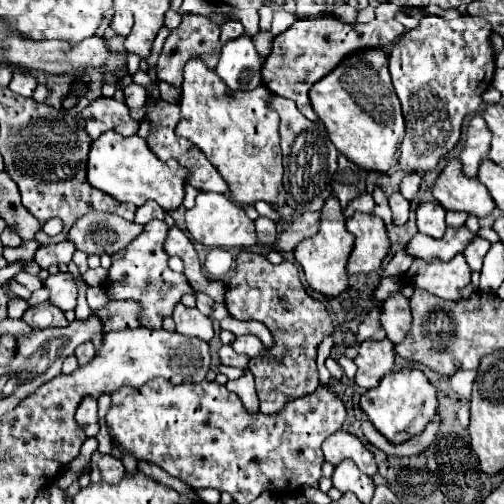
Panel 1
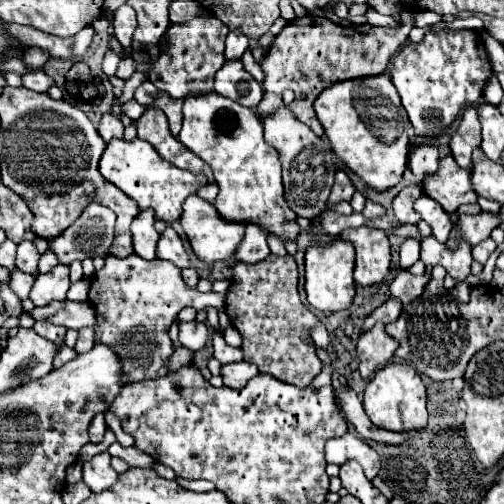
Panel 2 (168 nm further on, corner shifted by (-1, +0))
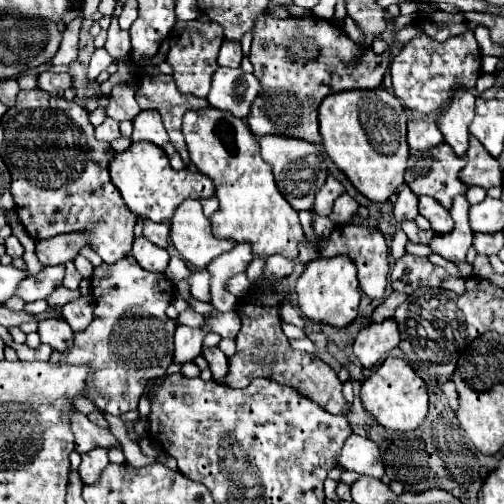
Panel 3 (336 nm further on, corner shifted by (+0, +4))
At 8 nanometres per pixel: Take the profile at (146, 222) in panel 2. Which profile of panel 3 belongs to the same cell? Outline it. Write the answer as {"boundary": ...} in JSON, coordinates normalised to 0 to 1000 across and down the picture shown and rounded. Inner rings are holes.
{"boundary":[[[276,468],[264,480],[264,496],[260,504],[268,508],[268,516],[280,524],[280,532],[288,536],[304,536],[304,540],[327,540],[331,524],[335,524],[335,504],[331,496],[319,496],[312,488],[304,488],[292,472]]]}

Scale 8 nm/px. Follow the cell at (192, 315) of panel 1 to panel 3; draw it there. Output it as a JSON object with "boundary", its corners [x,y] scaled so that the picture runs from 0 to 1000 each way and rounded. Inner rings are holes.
{"boundary":[[[351,647],[347,655],[347,702],[343,718],[347,722],[367,722],[379,718],[399,702],[399,683],[403,683],[407,659],[403,651],[375,651],[375,647]]]}

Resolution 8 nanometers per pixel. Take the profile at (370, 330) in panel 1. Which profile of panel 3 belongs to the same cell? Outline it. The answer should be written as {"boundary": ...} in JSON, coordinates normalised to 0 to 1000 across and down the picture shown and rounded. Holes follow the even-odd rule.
{"boundary":[[[780,579],[772,591],[764,591],[748,611],[744,611],[744,619],[740,619],[740,639],[760,639],[760,635],[768,635],[768,631],[780,631],[780,623],[784,623],[784,611],[804,595],[808,587],[804,583],[796,583],[796,579]]]}

